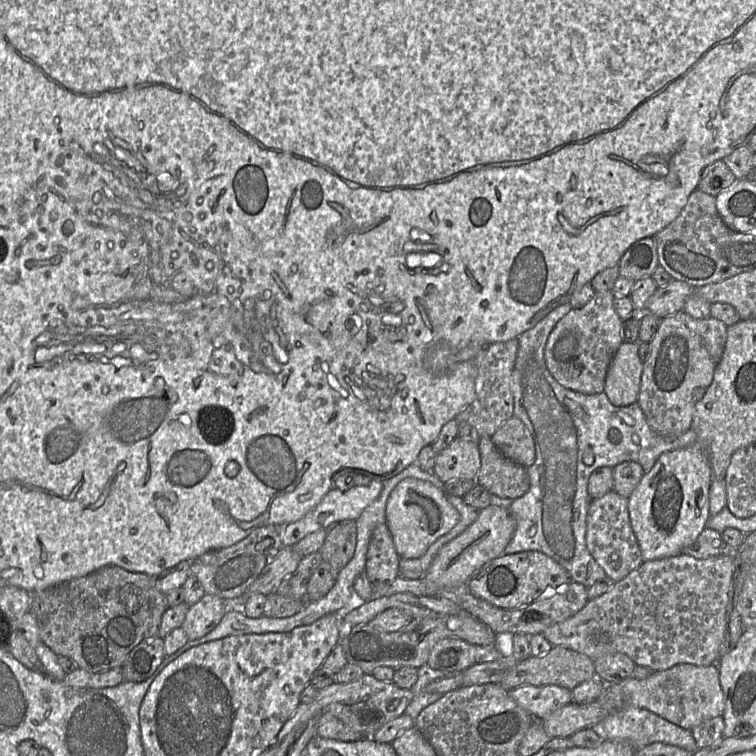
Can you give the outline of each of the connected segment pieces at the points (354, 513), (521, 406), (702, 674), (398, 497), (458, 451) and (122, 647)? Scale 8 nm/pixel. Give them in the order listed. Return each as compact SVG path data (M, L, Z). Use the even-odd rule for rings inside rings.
M372 480L366 486L354 486L347 491L341 491L333 487L322 499L322 501L304 517L296 522L282 527L282 546L293 547L308 534L328 529L328 531L337 523L352 520L356 521L363 511L373 503L381 494L383 489L382 481Z
M570 303L557 307L517 338L518 351L510 383L514 398L514 417L520 419L531 433L535 443L536 459L527 468L530 479L529 490L522 497L514 499L508 507L515 519L516 528L505 549L505 554L524 551L542 552L564 567L571 581L581 583L588 589L597 581L607 577L586 544L587 515L593 500L587 488L590 475L598 468L614 468L620 463L629 461L640 464L646 473L651 470L662 453L678 449L678 439L662 437L655 433L649 427L638 402L618 407L610 402L605 392L583 394L565 388L553 378L546 365L545 346L554 326L571 309Z
M677 664L666 670L653 671L646 679L631 677L618 684L605 684L601 694L593 702L569 703L546 716L541 722L549 738L569 738L628 706L649 710L683 729L691 730L703 721L723 715L725 703L718 666Z
M406 478L397 484L387 500L386 523L400 558L420 558L430 545L452 530L459 520L459 512L450 504L444 492L428 481Z
M457 436L447 448L436 455L434 473L443 483L455 479L477 482L480 467L478 444Z
M106 566L83 577L30 592L30 613L35 616L41 641L57 656L72 659L78 668L91 674L122 668L130 651L142 641L158 637L166 597L157 588L157 578Z

